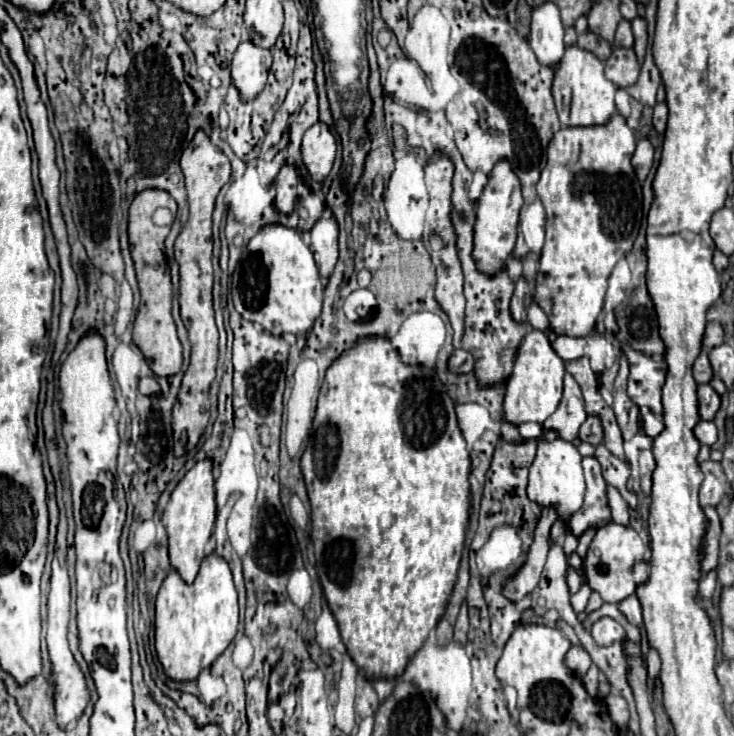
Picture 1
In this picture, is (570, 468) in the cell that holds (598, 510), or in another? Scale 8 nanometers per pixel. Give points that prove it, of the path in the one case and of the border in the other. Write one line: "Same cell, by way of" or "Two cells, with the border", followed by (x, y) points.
Two cells, with the border (568, 523), (570, 521), (570, 518), (582, 507), (583, 499), (585, 496), (586, 485), (582, 466), (583, 457)

